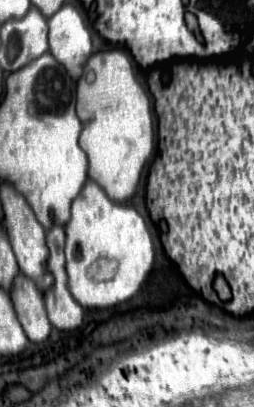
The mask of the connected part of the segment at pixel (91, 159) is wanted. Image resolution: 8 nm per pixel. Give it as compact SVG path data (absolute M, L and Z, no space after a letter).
M108 49L92 55L86 63L92 69L94 81L78 79L76 113L84 123L80 147L88 155L88 177L104 187L112 201L126 201L134 195L144 163L154 153L154 129L150 99L136 81L132 63L122 49Z

